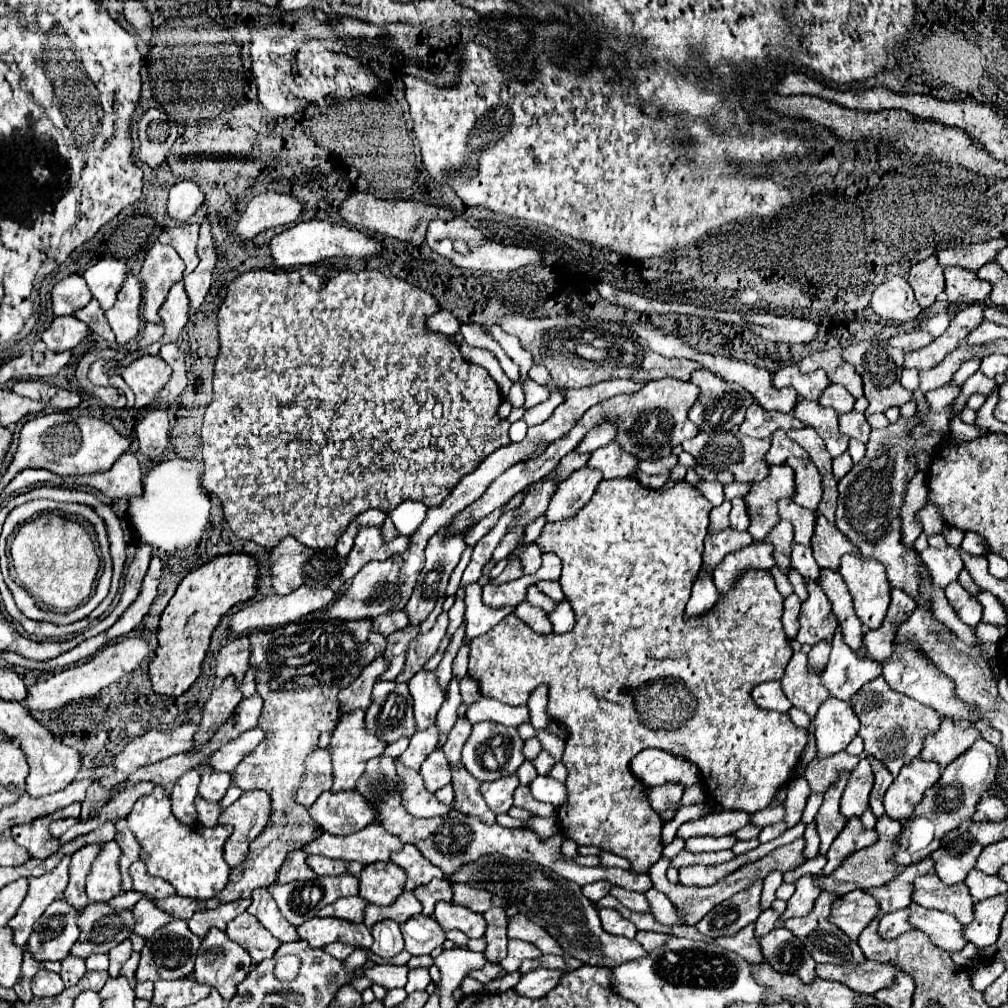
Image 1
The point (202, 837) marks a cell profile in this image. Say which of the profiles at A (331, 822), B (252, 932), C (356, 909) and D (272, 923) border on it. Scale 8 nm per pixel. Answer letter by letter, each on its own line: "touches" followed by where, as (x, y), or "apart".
A: apart
B: apart
C: apart
D: apart

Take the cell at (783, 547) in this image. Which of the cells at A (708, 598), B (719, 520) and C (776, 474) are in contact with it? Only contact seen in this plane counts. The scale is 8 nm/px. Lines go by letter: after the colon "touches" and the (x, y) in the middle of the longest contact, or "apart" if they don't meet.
A: apart
B: apart
C: touches (770, 530)

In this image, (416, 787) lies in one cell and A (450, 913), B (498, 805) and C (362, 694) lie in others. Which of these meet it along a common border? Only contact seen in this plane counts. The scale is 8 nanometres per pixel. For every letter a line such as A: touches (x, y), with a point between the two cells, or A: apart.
A: apart
B: apart
C: apart

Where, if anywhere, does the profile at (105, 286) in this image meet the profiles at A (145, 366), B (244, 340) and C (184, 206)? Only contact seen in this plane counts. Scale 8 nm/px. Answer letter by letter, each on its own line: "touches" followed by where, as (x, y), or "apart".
A: apart
B: apart
C: apart

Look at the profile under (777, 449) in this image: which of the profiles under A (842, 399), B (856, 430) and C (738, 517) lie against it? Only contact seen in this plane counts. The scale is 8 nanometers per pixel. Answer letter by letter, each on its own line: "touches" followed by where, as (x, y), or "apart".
A: apart
B: apart
C: apart

